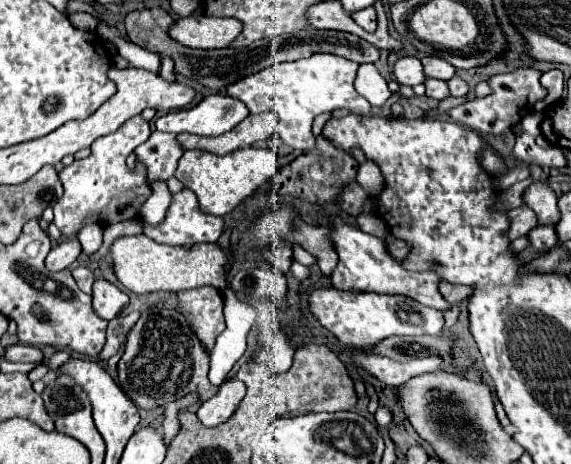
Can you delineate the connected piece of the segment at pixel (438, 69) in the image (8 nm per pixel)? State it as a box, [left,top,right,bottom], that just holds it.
[421,55,455,81]

